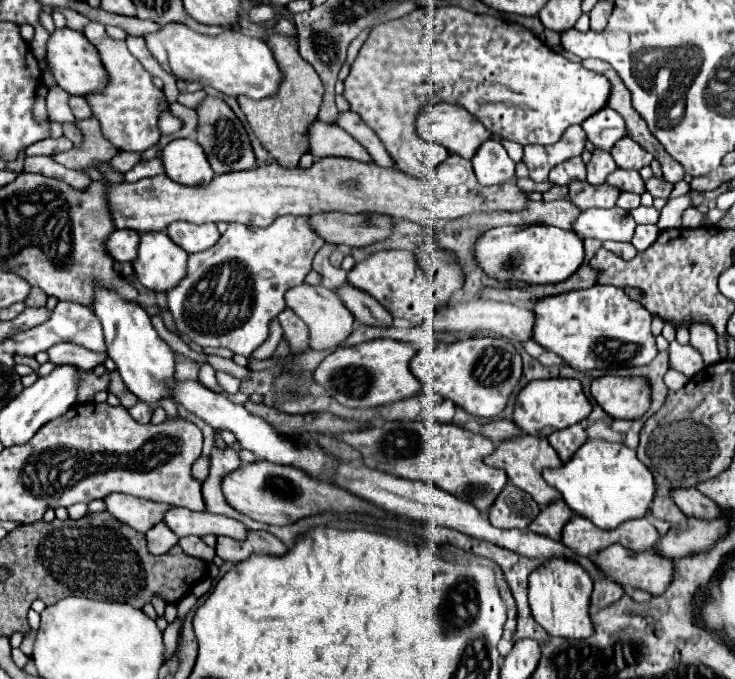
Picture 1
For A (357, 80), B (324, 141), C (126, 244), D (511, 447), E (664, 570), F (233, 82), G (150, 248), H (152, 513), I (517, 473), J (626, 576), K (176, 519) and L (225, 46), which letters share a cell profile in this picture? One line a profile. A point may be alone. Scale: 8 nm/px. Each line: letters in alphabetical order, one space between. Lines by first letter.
A
B
C
D I
E J
F L
G
H
K

